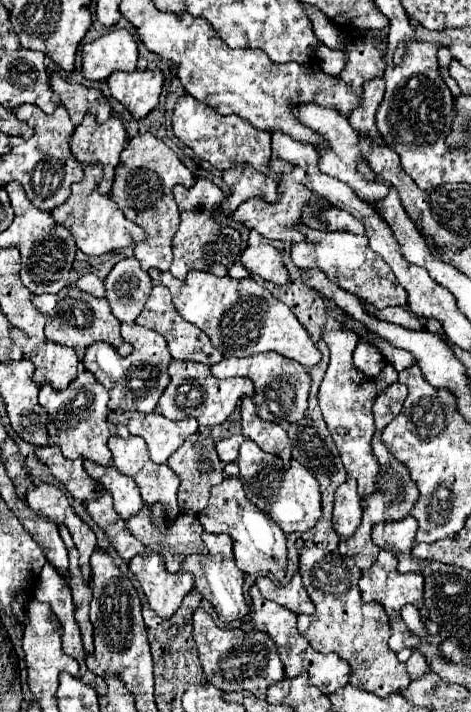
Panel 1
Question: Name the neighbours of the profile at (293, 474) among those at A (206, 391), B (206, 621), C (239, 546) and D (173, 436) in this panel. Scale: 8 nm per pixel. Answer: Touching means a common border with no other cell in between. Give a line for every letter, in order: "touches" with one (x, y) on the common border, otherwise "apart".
A: apart
B: apart
C: touches (258, 507)
D: apart

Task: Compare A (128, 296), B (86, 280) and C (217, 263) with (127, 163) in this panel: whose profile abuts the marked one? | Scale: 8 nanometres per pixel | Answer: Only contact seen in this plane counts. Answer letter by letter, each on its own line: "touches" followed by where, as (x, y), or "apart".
A: touches (139, 263)
B: apart
C: touches (179, 217)

